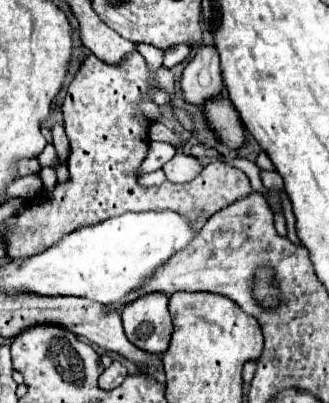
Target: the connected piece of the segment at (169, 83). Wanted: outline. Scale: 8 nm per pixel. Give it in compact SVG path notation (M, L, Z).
M161 66L161 68L157 70L157 82L159 82L161 88L165 88L165 90L173 96L173 74L171 74L169 68Z

